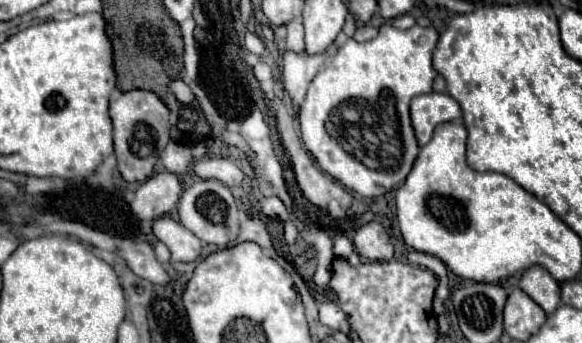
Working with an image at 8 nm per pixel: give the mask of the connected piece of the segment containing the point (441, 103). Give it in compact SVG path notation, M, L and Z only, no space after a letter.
M425 93L413 97L411 101L411 125L415 129L419 147L423 147L431 139L433 129L439 123L455 121L459 117L461 107L447 93Z

